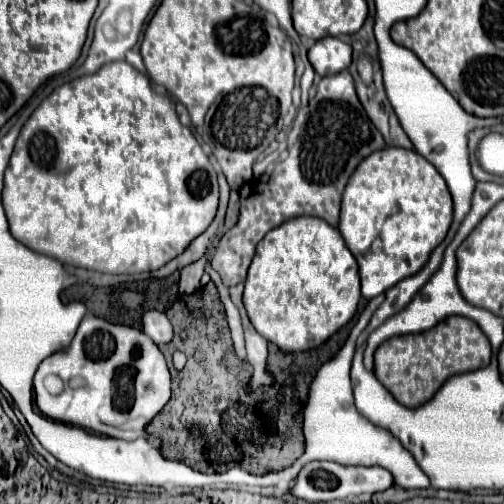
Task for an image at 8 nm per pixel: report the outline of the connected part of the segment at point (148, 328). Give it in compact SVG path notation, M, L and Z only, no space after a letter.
M148 310L142 318L142 324L144 324L144 332L156 342L156 344L168 344L172 342L172 324L170 320L166 318L166 314L158 312L158 310Z

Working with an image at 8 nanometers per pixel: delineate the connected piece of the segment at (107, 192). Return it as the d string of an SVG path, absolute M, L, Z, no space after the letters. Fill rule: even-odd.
M118 60L118 62L110 62L110 64L102 66L96 74L82 76L68 84L62 84L32 112L32 116L28 118L28 122L24 124L24 128L16 140L10 164L6 168L2 200L4 200L4 210L6 210L6 218L8 218L12 236L18 242L22 242L24 246L28 246L30 250L56 258L62 264L88 268L88 270L96 270L96 272L140 274L140 272L158 270L164 264L168 264L170 260L174 260L176 256L180 256L186 250L186 246L190 246L190 242L194 238L198 238L210 226L210 222L214 220L216 210L218 210L220 188L218 188L218 178L216 178L216 172L214 172L208 156L202 152L202 148L200 148L198 140L194 138L194 134L190 132L190 128L180 124L174 102L166 94L154 92L150 86L150 80L142 72L138 72L124 60Z

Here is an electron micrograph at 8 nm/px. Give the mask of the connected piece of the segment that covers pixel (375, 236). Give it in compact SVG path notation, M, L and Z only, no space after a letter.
M384 148L382 152L374 152L366 160L362 160L344 190L338 226L346 240L346 246L350 248L360 266L362 296L374 298L390 290L400 280L418 274L428 262L432 250L446 238L452 224L452 212L452 196L442 174L418 152L404 148Z

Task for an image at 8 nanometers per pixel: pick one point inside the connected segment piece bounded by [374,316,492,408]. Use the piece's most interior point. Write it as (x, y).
(413, 373)

